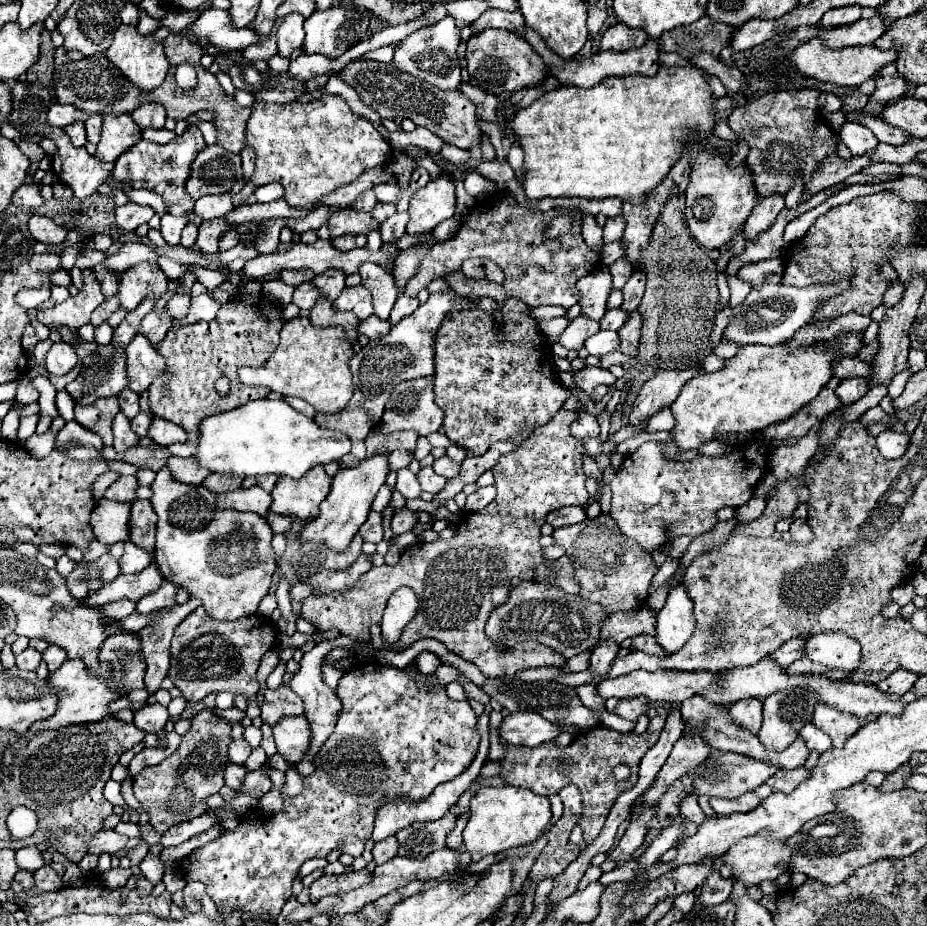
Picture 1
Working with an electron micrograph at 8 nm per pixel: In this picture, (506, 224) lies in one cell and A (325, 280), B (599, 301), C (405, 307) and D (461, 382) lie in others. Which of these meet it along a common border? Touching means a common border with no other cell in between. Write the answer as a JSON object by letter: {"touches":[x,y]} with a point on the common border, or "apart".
{"A":"apart","B":{"touches":[579,279]},"C":{"touches":[408,295]},"D":{"touches":[520,299]}}

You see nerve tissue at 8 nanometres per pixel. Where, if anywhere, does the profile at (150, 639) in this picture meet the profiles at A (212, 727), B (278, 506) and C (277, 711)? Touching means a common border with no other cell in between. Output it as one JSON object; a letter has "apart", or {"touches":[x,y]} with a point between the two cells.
{"A":"apart","B":"apart","C":"apart"}

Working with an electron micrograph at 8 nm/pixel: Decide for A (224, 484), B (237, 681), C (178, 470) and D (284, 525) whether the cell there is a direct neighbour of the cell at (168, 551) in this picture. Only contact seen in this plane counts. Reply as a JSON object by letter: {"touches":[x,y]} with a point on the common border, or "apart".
{"A":{"touches":[209,489]},"B":{"touches":[225,620]},"C":{"touches":[180,481]},"D":{"touches":[269,524]}}

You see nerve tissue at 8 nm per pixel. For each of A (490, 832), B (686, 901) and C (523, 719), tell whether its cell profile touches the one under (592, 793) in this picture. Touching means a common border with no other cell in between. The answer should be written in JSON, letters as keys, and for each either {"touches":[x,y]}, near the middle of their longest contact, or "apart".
{"A":{"touches":[528,789]},"B":"apart","C":{"touches":[524,745]}}

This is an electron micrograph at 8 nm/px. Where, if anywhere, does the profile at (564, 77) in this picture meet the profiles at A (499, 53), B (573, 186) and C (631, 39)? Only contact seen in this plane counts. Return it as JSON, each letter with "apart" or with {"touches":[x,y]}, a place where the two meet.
{"A":{"touches":[536,52]},"B":{"touches":[611,75]},"C":{"touches":[626,50]}}

